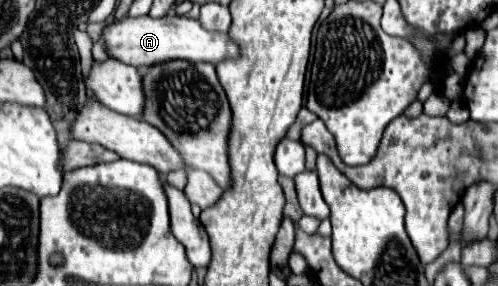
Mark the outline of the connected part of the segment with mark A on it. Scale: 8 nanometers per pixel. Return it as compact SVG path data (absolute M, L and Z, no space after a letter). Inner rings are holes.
M125 16L125 20L109 20L101 32L101 40L111 58L131 64L135 68L149 66L149 64L161 64L173 58L217 64L229 56L239 54L237 44L233 44L227 38L227 34L207 32L201 28L199 20L193 20L187 16L173 16L173 18L169 16L163 16L163 18Z

